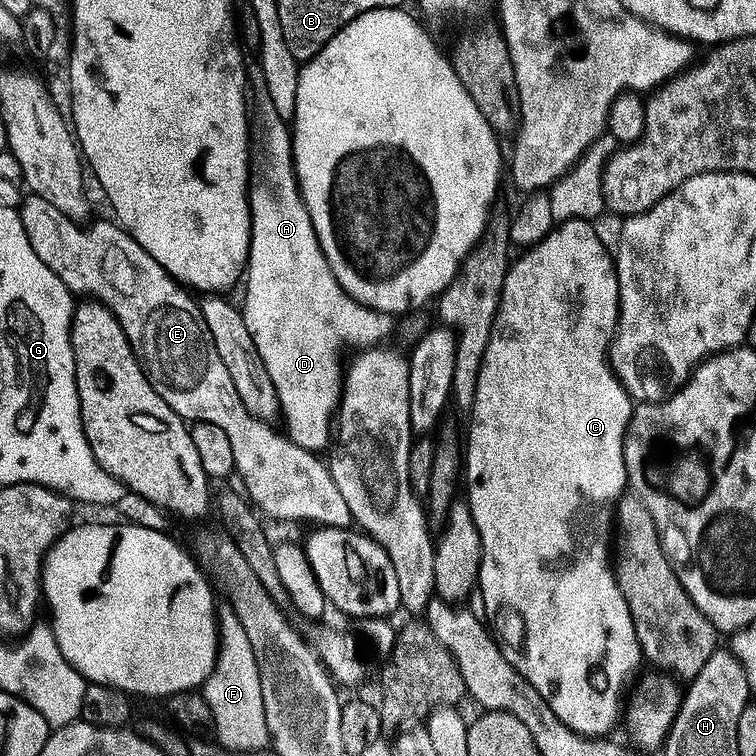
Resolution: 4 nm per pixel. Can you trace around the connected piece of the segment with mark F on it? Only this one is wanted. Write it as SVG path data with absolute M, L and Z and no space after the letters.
M221 607L218 612L220 622L220 657L216 669L204 685L202 691L206 702L210 702L214 736L221 748L235 754L260 752L271 743L269 724L266 722L266 706L262 698L262 678L260 667L254 658L254 646L246 635L246 626L238 618L233 608Z

